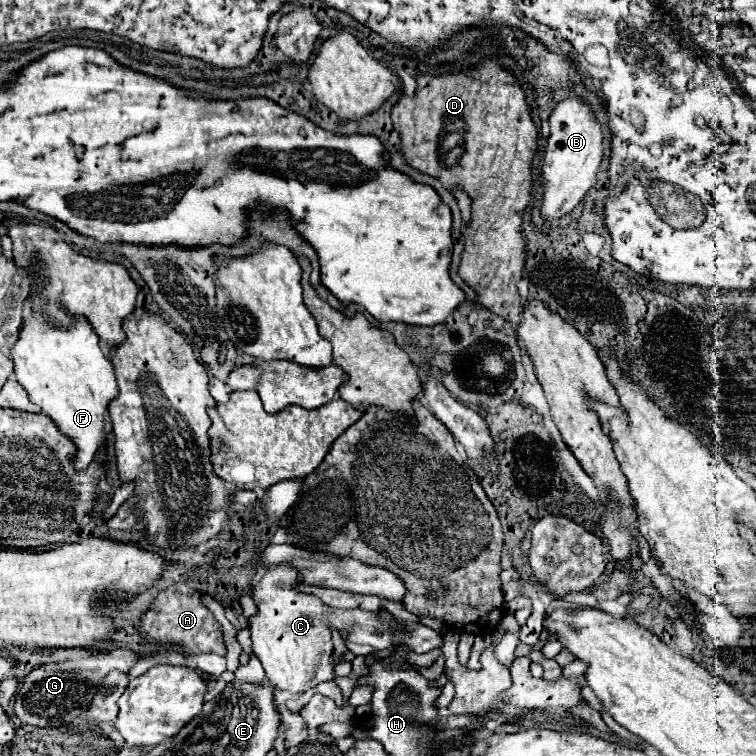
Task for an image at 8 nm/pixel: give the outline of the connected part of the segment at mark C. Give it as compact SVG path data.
M291 563L279 565L263 565L261 571L255 571L251 595L257 605L257 613L249 617L253 653L259 657L269 683L283 691L307 691L321 681L331 681L336 674L332 655L334 652L331 633L333 629L347 633L347 641L363 643L375 647L379 651L389 649L393 643L401 641L409 645L415 653L429 653L431 649L439 649L443 643L443 635L425 627L411 625L399 621L409 629L409 635L393 635L389 623L379 621L377 613L363 609L335 609L325 605L319 597L305 593L299 589L303 585L301 573L291 567Z

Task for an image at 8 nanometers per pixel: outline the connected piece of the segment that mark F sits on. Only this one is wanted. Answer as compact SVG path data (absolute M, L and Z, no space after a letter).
M31 313L27 325L19 329L19 339L11 347L15 377L29 393L31 401L47 413L59 429L77 445L77 469L87 469L95 451L105 443L105 413L113 397L117 397L117 383L113 365L105 359L99 337L81 315L69 315L67 327L57 327L45 313Z

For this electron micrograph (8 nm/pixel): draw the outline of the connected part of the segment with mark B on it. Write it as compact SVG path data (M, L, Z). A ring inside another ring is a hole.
M563 99L549 117L551 135L547 139L547 149L543 155L543 177L545 195L541 213L545 219L553 221L561 215L573 211L585 193L595 185L597 171L603 161L603 127L595 117L593 107L581 99Z

